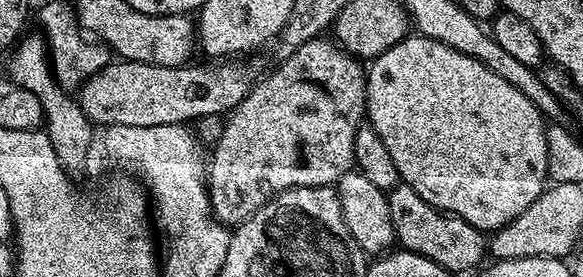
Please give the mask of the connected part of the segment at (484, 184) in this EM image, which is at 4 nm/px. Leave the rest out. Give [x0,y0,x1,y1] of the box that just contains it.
[365,34,549,234]

